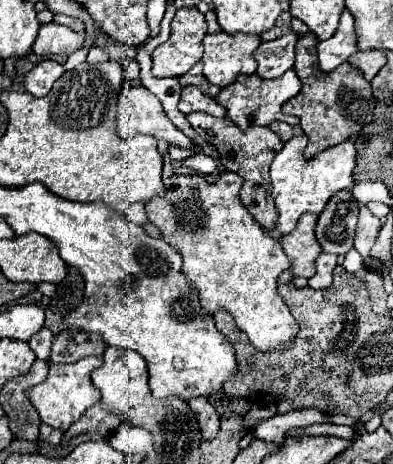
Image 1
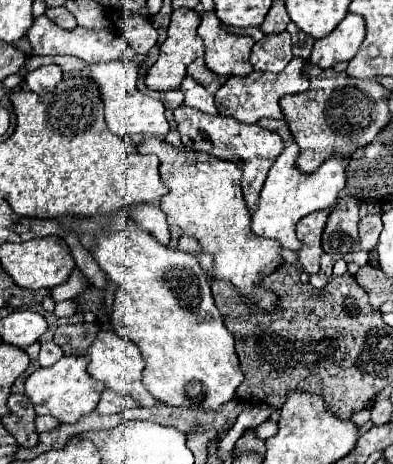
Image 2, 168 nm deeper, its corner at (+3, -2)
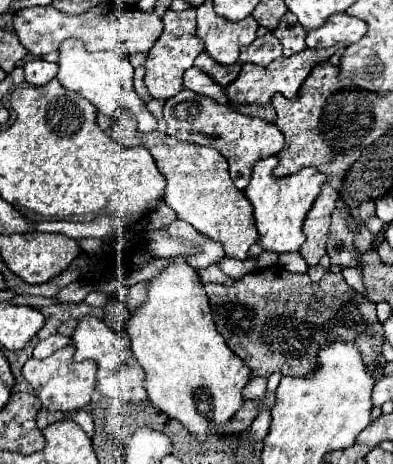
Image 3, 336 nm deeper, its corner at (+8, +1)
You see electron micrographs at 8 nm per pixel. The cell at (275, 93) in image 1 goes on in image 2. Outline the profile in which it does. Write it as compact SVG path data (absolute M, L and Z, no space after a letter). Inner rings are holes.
M293 58L283 72L269 74L269 72L251 72L247 76L231 76L215 94L215 102L221 114L233 116L239 122L255 124L259 118L283 118L283 112L279 108L279 98L287 94L299 94L309 88L309 78L303 74L303 66L307 60Z

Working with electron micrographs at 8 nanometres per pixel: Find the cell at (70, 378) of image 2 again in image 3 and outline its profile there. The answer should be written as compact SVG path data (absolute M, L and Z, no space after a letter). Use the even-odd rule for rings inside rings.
M68 345L60 351L56 351L54 355L50 355L48 359L28 359L26 365L22 367L22 377L34 387L36 397L42 403L42 409L46 409L50 413L52 411L66 413L66 411L72 411L72 409L80 409L92 399L98 367L92 361L74 363L72 355L74 355L74 347Z

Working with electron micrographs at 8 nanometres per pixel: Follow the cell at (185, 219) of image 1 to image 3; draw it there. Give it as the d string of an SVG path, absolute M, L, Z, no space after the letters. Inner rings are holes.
M128 111L116 113L110 137L114 137L124 147L144 145L152 153L158 171L166 177L164 203L176 213L178 219L188 221L198 233L210 237L212 241L222 243L226 257L250 257L250 247L260 239L254 227L252 207L246 195L234 187L234 181L228 175L228 163L216 149L190 145L166 133L140 133Z

